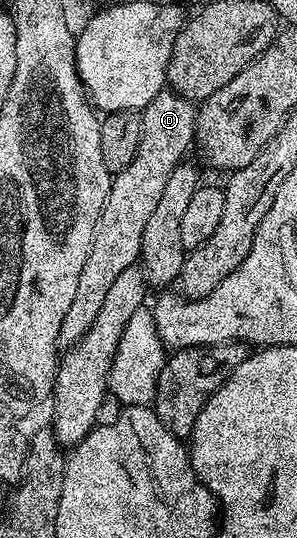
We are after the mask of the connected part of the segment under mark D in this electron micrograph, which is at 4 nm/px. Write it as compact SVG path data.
M170 90L159 92L149 106L141 109L141 142L137 146L137 154L133 154L133 162L129 162L125 170L114 173L105 206L93 230L93 242L85 258L85 266L81 266L81 278L77 278L73 303L61 321L60 349L72 348L87 333L115 279L123 271L136 267L141 254L141 238L145 238L145 226L165 191L165 182L169 182L169 174L173 174L175 167L184 163L186 156L183 155L192 151L196 111L192 101Z

